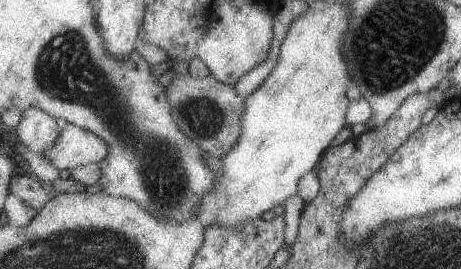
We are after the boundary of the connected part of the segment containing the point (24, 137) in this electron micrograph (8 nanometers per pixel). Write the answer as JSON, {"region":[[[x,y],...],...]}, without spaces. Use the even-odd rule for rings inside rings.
{"region":[[[28,108],[16,128],[20,144],[42,156],[62,138],[62,132],[64,128],[58,126],[58,120],[42,108]]]}

